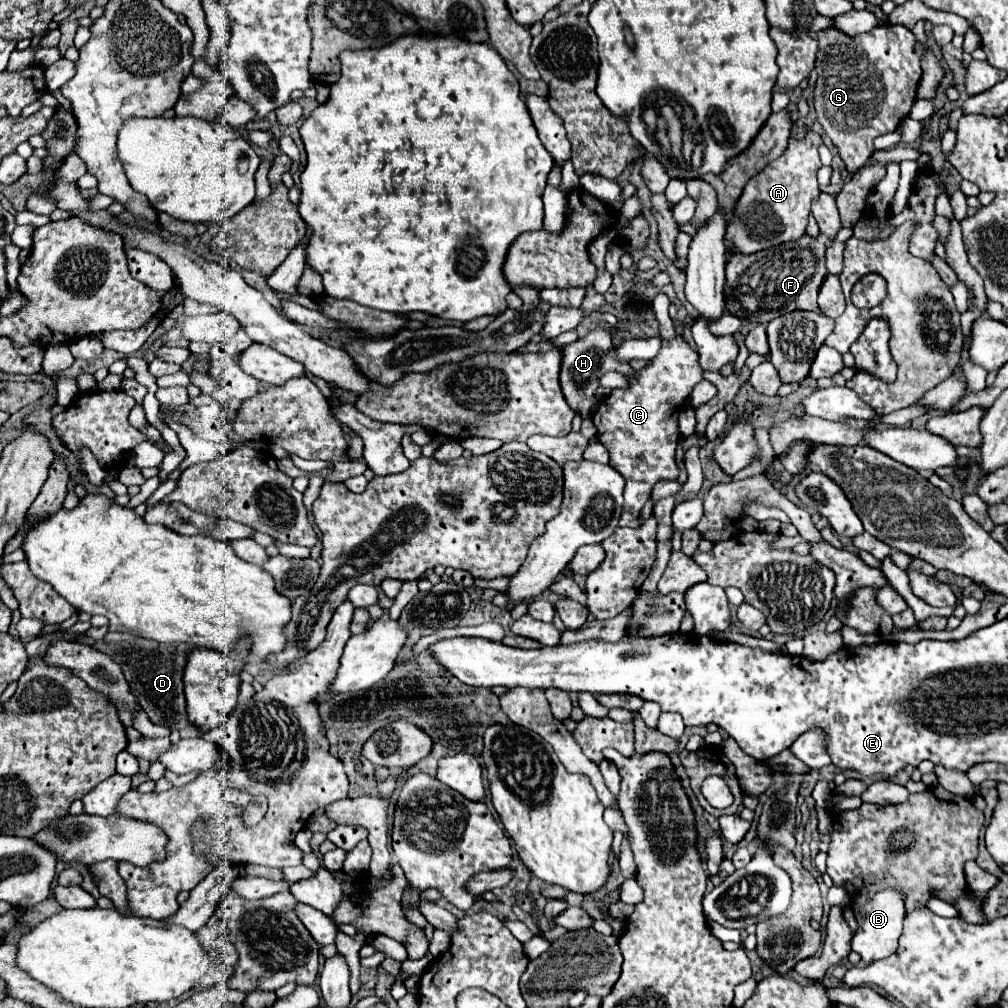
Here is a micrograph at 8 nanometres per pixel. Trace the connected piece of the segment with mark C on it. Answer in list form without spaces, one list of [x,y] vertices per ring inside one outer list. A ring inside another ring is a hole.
[[[683,336],[669,342],[663,340],[663,346],[651,360],[651,366],[629,378],[627,390],[613,390],[609,398],[601,400],[593,414],[599,440],[609,450],[609,464],[627,480],[619,526],[641,526],[641,510],[651,496],[653,484],[659,480],[677,480],[679,476],[679,468],[675,464],[675,450],[681,436],[677,428],[677,414],[681,412],[681,404],[685,404],[691,396],[693,386],[703,380],[703,370],[697,360],[699,356],[683,340]]]

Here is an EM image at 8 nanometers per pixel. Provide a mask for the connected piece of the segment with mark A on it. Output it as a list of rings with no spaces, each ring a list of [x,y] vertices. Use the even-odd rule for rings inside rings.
[[[809,132],[803,142],[791,138],[787,150],[749,180],[727,226],[727,246],[737,248],[741,254],[753,254],[783,242],[795,242],[805,234],[811,204],[821,194],[817,184],[817,170],[821,168],[817,150],[821,144],[817,132]]]

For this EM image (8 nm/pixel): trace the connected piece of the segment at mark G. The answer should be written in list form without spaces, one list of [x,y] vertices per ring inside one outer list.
[[[877,26],[873,32],[847,36],[835,28],[819,32],[815,110],[817,122],[829,134],[849,174],[869,164],[873,138],[895,132],[909,116],[921,80],[921,58],[915,54],[915,36],[905,26]]]

